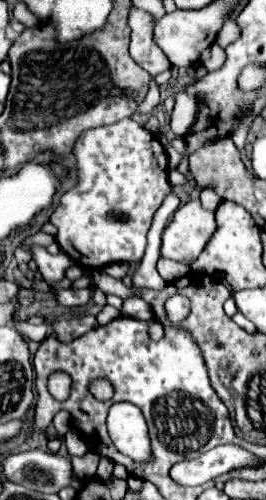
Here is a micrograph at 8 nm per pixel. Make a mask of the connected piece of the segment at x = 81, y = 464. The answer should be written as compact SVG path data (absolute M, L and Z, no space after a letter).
M90 450L84 458L78 458L78 456L72 456L72 466L74 466L74 474L80 478L80 480L90 480L94 478L96 474L96 468L98 468L98 456Z

